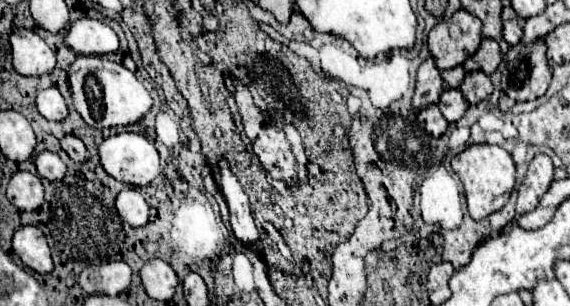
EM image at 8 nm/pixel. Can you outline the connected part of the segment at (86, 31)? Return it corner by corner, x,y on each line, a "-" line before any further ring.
79,19
71,25
65,43
79,55
105,55
119,49
117,33
97,19

